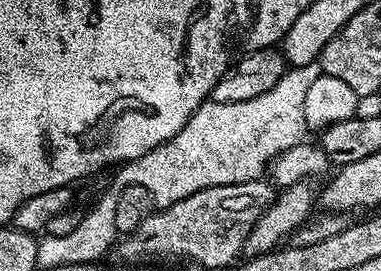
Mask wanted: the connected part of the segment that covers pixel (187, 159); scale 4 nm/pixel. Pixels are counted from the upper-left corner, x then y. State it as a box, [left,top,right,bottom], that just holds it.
[115,60,322,208]

